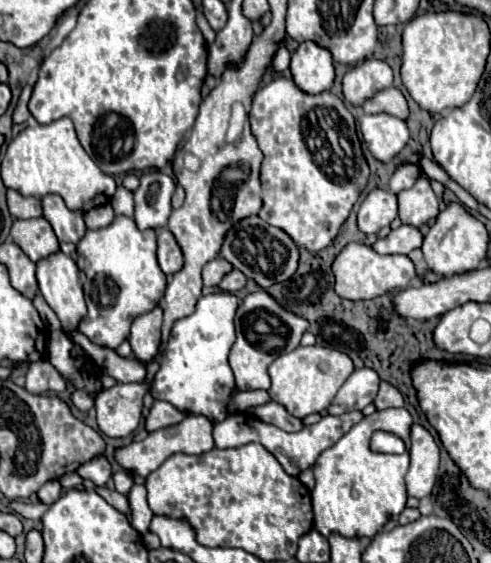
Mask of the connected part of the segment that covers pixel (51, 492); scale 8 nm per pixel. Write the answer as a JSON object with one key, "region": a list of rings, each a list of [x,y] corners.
{"region":[[[50,480],[50,482],[46,482],[46,484],[38,490],[38,498],[40,498],[42,502],[46,502],[46,504],[56,502],[56,500],[60,498],[60,494],[62,494],[62,486],[60,486],[58,480]]]}

